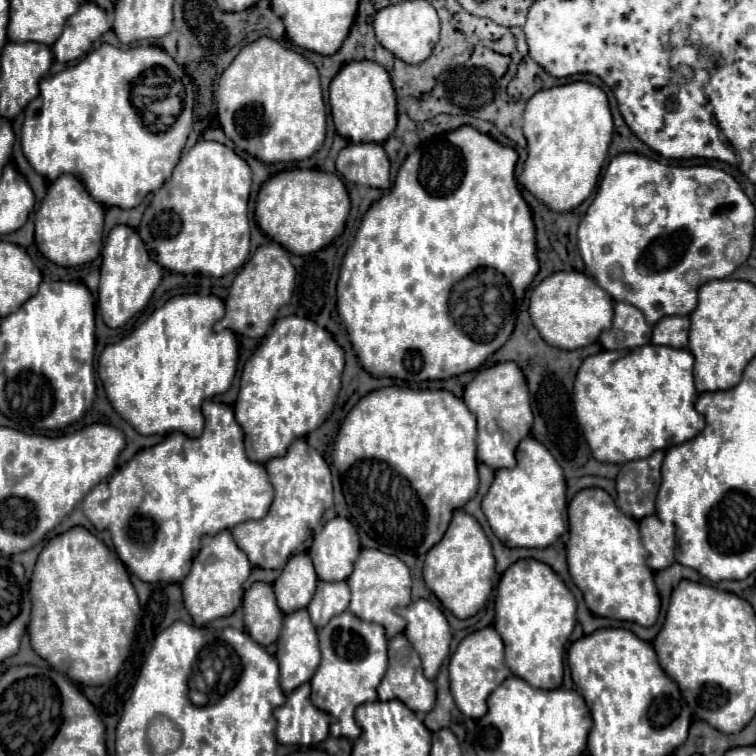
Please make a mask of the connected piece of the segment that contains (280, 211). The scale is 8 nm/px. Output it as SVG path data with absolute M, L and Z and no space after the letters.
M321 169L281 171L263 183L257 195L255 215L259 227L289 253L309 255L327 247L345 229L349 215L349 195L343 181Z

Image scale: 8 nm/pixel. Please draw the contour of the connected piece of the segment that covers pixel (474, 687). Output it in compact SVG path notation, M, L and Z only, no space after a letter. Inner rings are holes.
M491 625L467 635L459 643L457 651L453 653L453 657L449 661L449 681L451 681L453 699L459 707L459 711L471 719L481 719L485 715L485 709L487 709L485 701L487 701L489 693L497 685L501 685L501 681L509 675L511 673L503 661L503 641Z

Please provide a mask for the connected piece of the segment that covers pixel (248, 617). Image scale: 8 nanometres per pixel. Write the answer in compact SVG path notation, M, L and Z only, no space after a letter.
M253 583L245 591L243 615L247 633L259 645L267 647L277 641L283 623L283 613L281 609L277 609L275 593L269 583Z

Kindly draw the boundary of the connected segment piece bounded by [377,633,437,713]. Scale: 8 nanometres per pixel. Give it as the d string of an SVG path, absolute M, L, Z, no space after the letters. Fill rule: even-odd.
M403 633L389 641L389 669L387 669L385 677L383 677L377 693L379 693L379 701L399 699L405 705L409 705L409 709L413 709L415 713L429 713L435 707L437 687L435 687L435 683L431 679L427 679L423 675L419 655L417 655L417 651L413 649L413 645L409 643L409 639Z

